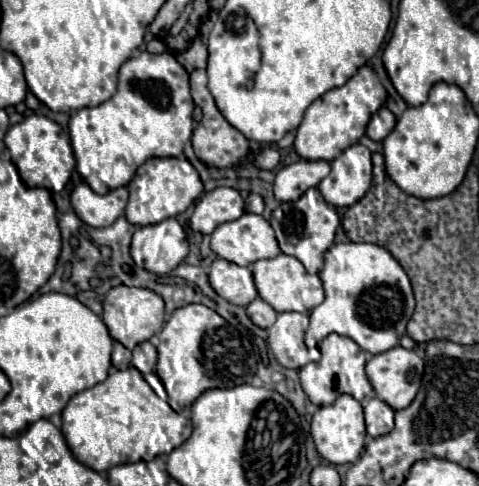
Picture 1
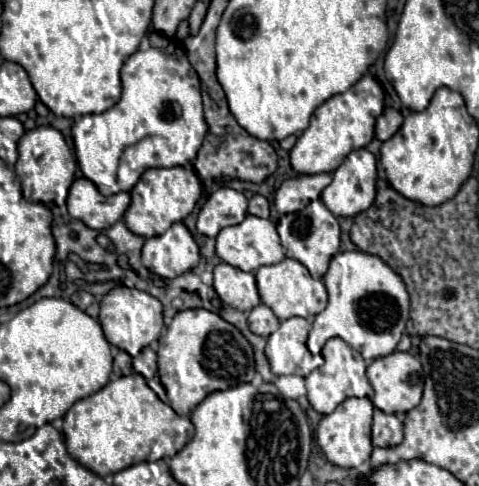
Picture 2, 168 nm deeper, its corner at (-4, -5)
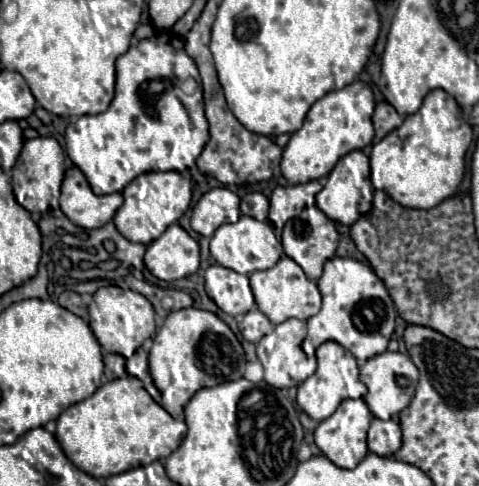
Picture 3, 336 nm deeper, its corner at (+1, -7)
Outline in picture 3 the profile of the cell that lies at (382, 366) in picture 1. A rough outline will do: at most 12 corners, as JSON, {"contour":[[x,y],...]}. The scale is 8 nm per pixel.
{"contour":[[407,355],[365,361],[365,403],[395,419],[411,403],[419,371]]}

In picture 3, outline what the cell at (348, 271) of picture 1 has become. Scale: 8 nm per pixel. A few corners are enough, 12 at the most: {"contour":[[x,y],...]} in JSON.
{"contour":[[331,257],[307,321],[315,347],[387,351],[397,309],[369,265]]}

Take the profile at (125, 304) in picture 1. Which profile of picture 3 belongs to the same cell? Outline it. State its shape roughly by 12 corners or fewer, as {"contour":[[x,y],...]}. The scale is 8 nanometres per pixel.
{"contour":[[97,289],[89,325],[107,353],[131,357],[155,335],[153,305]]}

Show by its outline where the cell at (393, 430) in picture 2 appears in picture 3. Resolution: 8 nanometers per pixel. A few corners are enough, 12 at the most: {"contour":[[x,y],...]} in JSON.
{"contour":[[375,417],[367,433],[369,451],[381,457],[401,447],[399,423]]}

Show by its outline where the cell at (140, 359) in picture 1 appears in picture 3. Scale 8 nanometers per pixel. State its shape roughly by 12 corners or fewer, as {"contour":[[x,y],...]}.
{"contour":[[139,347],[127,359],[127,373],[145,379],[149,375],[147,351]]}

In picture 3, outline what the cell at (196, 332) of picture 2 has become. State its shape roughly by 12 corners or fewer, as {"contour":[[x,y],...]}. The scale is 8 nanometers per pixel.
{"contour":[[171,311],[149,351],[163,409],[241,379],[245,353],[215,313]]}

